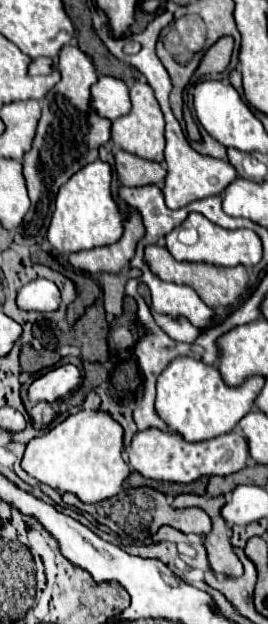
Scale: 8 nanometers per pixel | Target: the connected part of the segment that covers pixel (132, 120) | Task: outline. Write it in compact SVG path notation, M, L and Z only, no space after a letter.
M135 82L131 86L131 104L133 104L133 110L127 116L121 116L121 118L117 118L113 122L113 134L111 134L113 144L119 146L125 152L137 154L139 158L155 160L155 162L163 164L163 158L165 158L163 156L163 148L165 148L165 120L163 120L161 108L157 106L153 88L149 84Z

